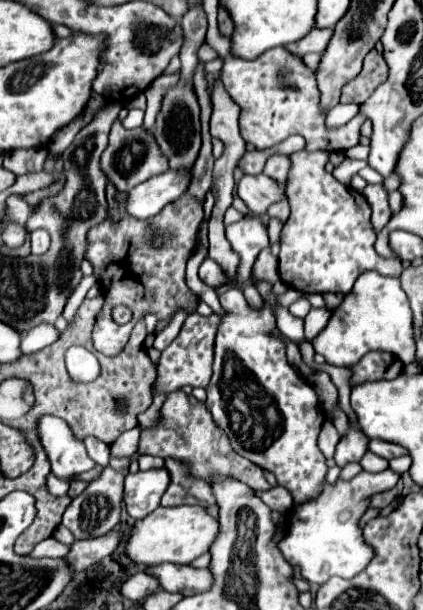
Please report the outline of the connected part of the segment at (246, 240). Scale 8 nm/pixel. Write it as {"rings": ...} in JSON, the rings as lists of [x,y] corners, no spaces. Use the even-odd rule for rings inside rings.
{"rings":[[[248,216],[244,220],[238,220],[230,226],[226,226],[226,238],[232,244],[232,248],[240,254],[240,280],[250,278],[252,264],[262,248],[268,246],[268,232],[260,218]]]}

